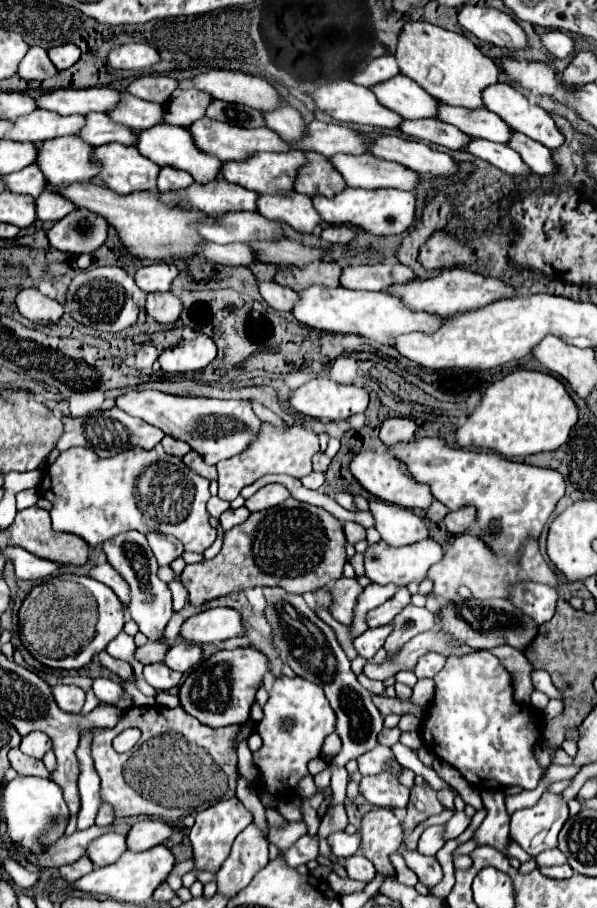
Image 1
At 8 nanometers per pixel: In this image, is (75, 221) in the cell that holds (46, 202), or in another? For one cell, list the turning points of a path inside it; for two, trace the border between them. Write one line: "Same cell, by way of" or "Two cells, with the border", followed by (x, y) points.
Two cells, with the border (49, 225), (60, 221), (65, 215), (68, 215), (76, 208)

